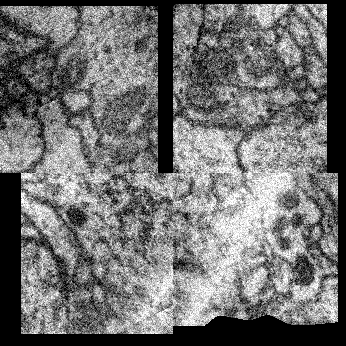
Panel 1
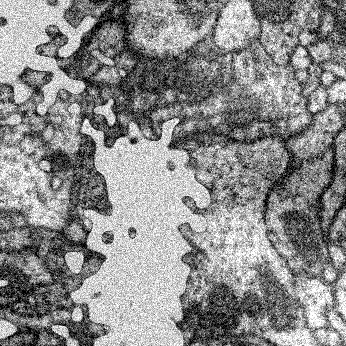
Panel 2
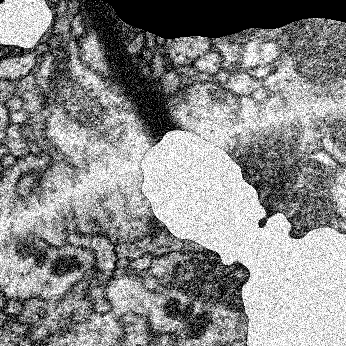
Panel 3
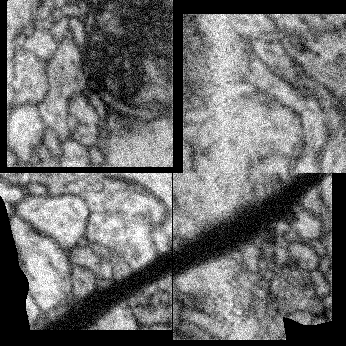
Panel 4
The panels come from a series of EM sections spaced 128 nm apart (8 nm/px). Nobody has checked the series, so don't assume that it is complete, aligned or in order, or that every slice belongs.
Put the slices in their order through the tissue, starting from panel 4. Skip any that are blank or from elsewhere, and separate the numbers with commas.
4, 1, 3, 2

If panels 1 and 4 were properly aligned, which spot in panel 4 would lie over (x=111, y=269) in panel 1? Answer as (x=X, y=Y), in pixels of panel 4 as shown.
(x=343, y=92)

